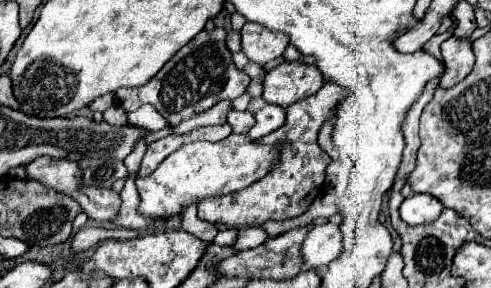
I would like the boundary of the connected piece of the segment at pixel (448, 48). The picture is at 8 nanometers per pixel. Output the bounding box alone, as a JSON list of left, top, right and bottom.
[440,36,474,88]

